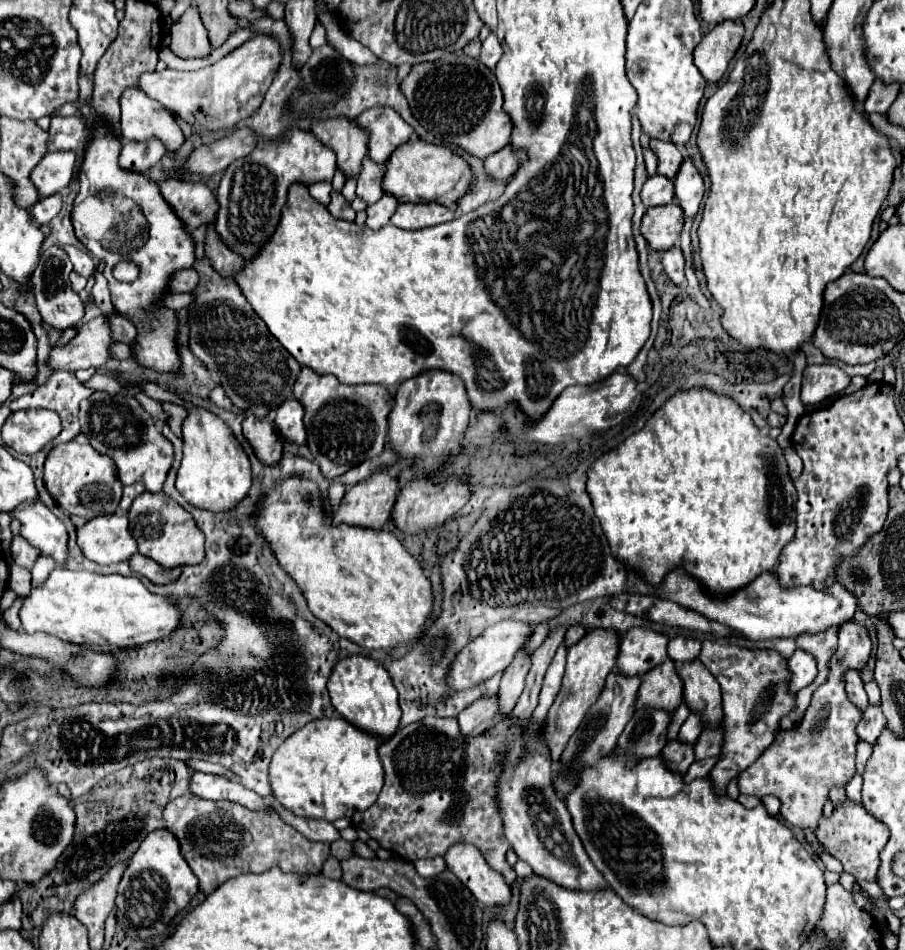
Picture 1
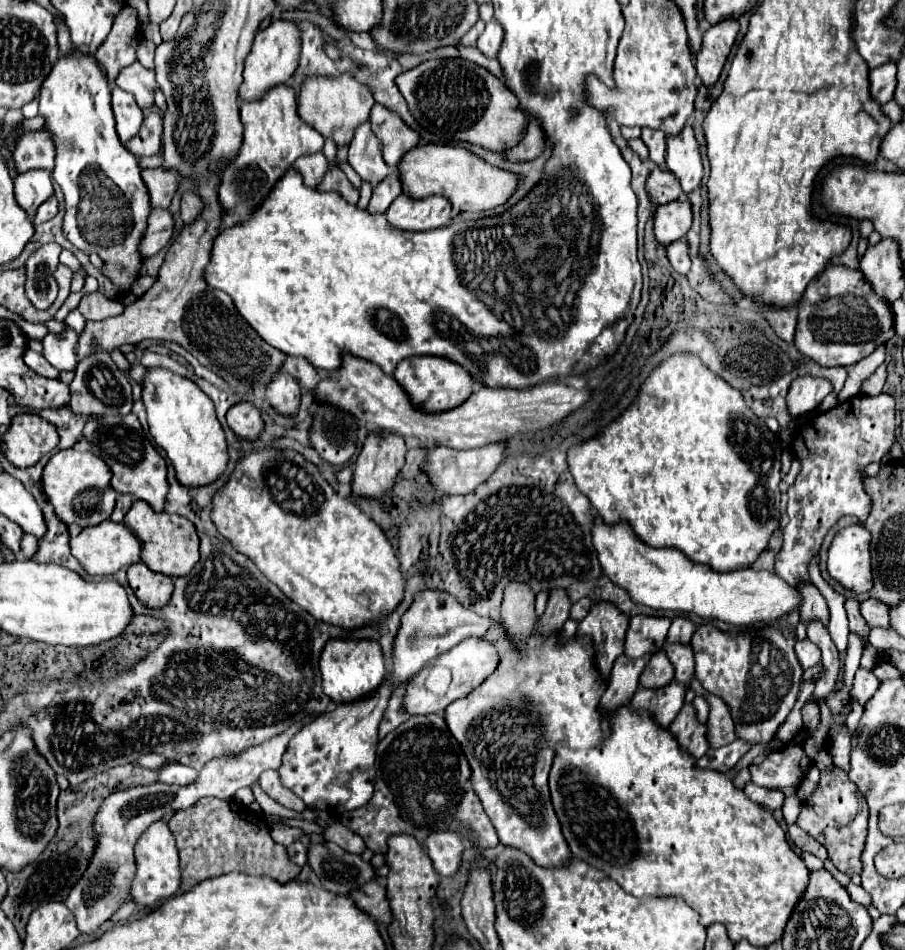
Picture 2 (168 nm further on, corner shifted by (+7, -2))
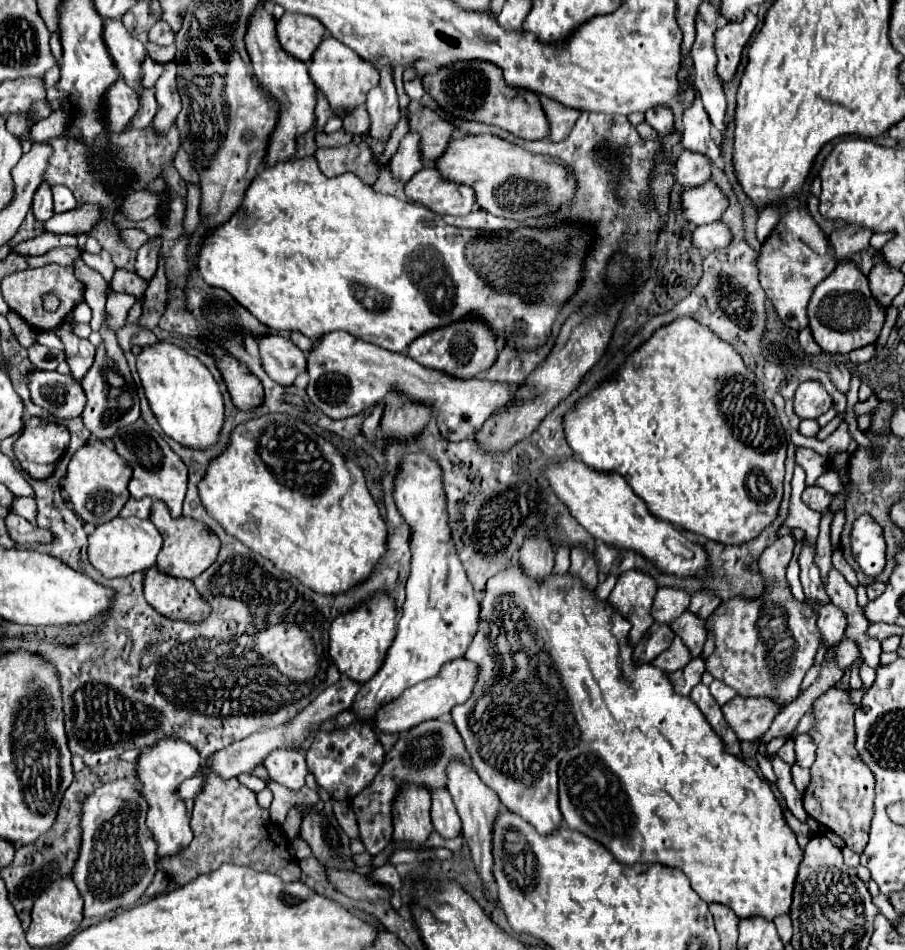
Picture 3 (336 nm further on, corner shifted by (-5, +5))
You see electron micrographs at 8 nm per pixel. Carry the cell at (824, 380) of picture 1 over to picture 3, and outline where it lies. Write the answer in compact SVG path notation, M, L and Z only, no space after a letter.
M807 380L799 384L795 392L795 412L801 418L819 418L831 406L831 396L827 394L825 386L817 380Z

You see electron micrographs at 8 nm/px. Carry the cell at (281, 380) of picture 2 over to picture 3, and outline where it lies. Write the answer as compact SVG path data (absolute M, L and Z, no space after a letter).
M273 334L259 338L257 344L265 372L281 386L293 386L295 378L307 370L307 356L289 338Z

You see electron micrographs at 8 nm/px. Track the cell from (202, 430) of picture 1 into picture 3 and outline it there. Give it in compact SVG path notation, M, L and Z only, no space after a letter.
M157 342L137 354L137 372L161 430L189 450L209 450L219 442L225 404L213 374L181 346Z

